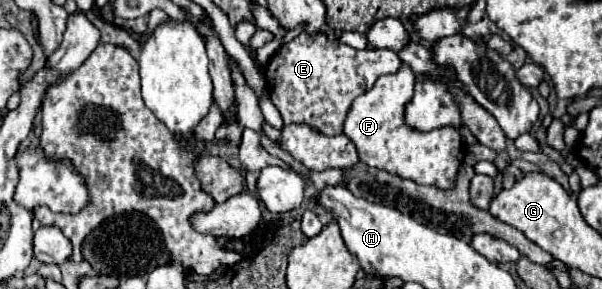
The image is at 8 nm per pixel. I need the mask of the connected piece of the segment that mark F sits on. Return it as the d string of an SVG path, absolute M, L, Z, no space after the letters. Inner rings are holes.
M403 63L403 67L397 73L379 77L373 89L369 89L367 93L359 95L353 101L351 111L345 119L345 135L355 143L359 159L363 163L379 167L403 179L411 179L419 185L449 189L453 187L457 169L465 155L459 129L445 127L445 129L433 129L429 133L409 129L403 121L403 111L405 103L413 97L413 85L415 85L415 73L407 63Z

